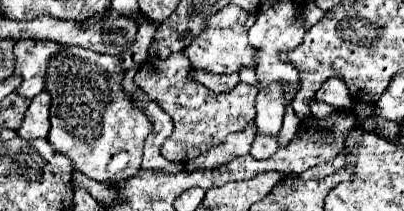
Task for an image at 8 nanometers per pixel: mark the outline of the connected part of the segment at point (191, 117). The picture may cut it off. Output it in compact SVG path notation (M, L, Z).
M177 52L171 54L171 58L167 60L145 60L135 76L135 84L141 86L147 92L147 96L173 118L173 134L161 146L161 156L173 162L177 162L177 152L187 152L187 140L193 140L193 136L227 136L231 132L245 130L255 120L255 86L239 82L233 90L225 94L215 94L199 86L197 82L187 82L189 70L191 66L187 58L183 58L183 54Z

